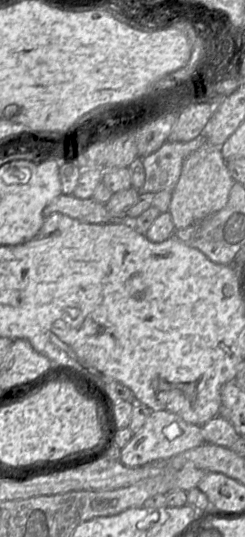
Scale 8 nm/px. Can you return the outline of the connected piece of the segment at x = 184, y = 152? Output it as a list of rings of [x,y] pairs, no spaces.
[[[203,134],[188,142],[166,141],[157,151],[142,158],[145,182],[140,193],[173,191],[181,175],[183,161],[206,142]]]

